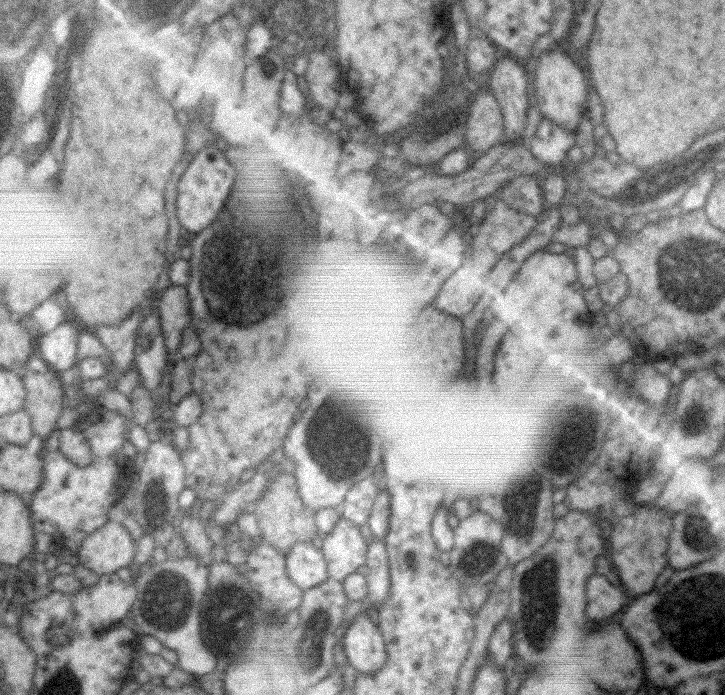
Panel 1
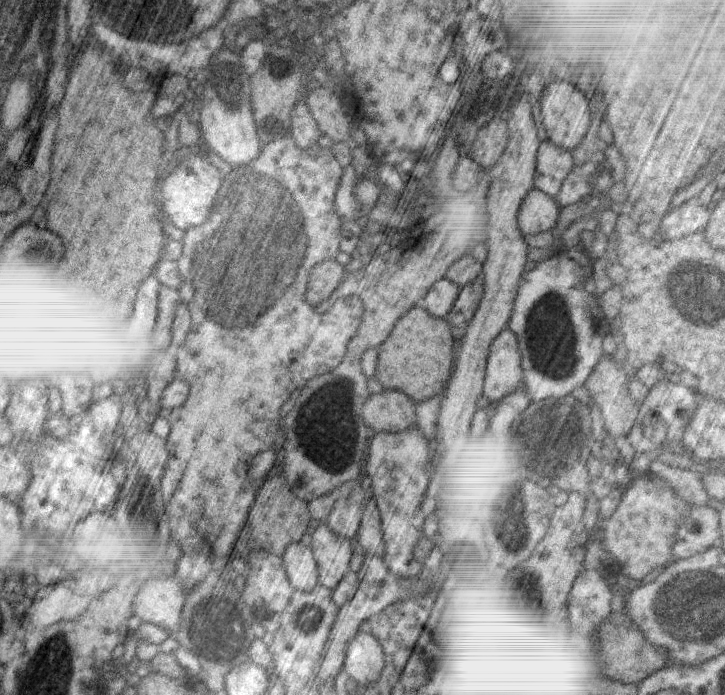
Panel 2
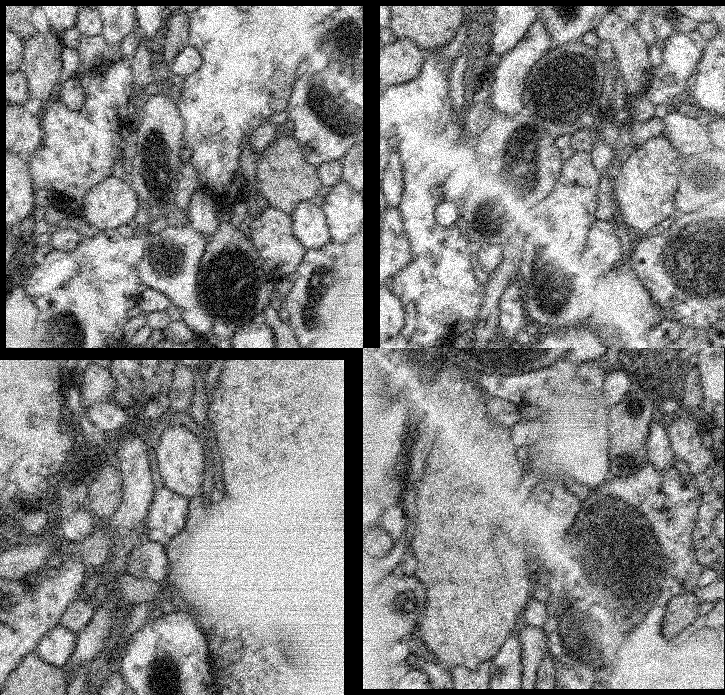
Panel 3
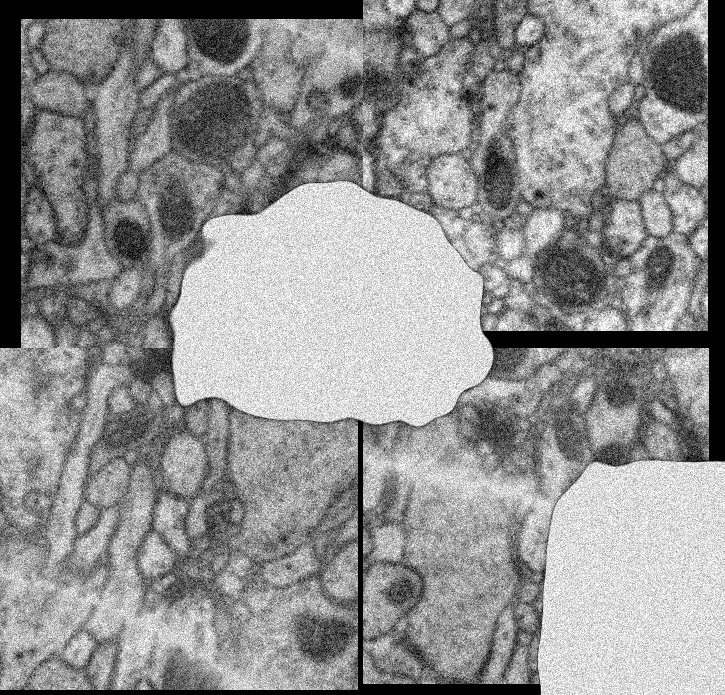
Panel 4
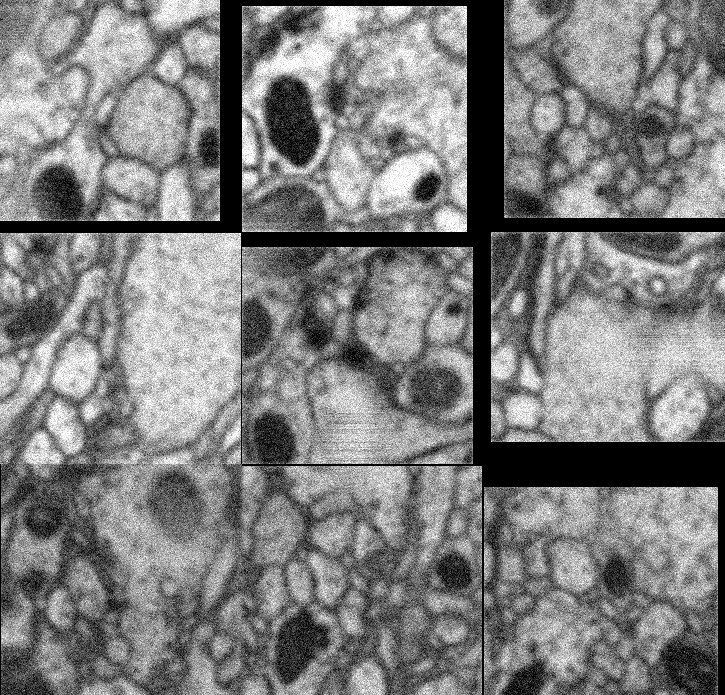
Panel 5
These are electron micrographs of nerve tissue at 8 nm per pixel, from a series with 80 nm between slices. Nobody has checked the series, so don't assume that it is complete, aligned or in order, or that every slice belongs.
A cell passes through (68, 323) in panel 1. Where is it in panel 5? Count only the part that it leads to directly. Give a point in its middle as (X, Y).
(547, 114)

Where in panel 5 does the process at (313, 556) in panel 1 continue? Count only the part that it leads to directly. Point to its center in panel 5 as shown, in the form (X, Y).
(299, 578)

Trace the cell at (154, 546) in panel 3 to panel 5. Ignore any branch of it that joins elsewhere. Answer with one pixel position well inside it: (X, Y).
(41, 461)

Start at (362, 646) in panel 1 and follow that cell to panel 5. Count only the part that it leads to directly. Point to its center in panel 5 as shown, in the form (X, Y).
(367, 685)

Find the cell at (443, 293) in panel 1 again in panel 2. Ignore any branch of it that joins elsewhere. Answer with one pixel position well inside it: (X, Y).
(440, 300)

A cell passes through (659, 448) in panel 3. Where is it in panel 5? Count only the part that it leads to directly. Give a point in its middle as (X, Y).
(60, 610)

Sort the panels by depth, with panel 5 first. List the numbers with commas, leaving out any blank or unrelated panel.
5, 4, 2, 3, 1

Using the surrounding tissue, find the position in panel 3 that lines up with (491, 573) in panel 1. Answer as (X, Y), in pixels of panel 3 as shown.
(506, 226)

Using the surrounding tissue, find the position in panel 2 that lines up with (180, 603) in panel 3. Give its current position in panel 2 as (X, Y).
(567, 249)

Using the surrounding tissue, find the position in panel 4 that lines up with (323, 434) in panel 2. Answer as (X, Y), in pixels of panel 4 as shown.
(677, 73)

